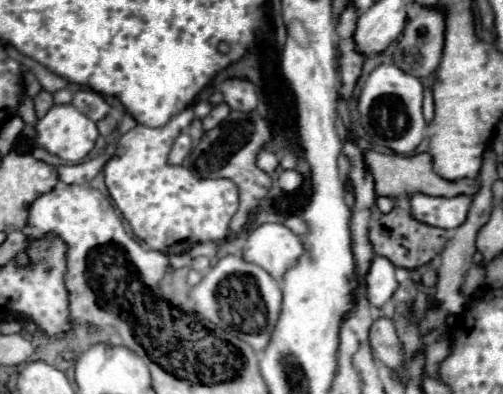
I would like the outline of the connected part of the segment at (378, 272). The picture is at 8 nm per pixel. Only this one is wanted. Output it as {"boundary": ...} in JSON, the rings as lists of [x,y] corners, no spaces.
{"boundary":[[[374,255],[366,271],[366,299],[372,307],[380,309],[396,291],[398,281],[394,275],[396,267],[380,255]]]}

